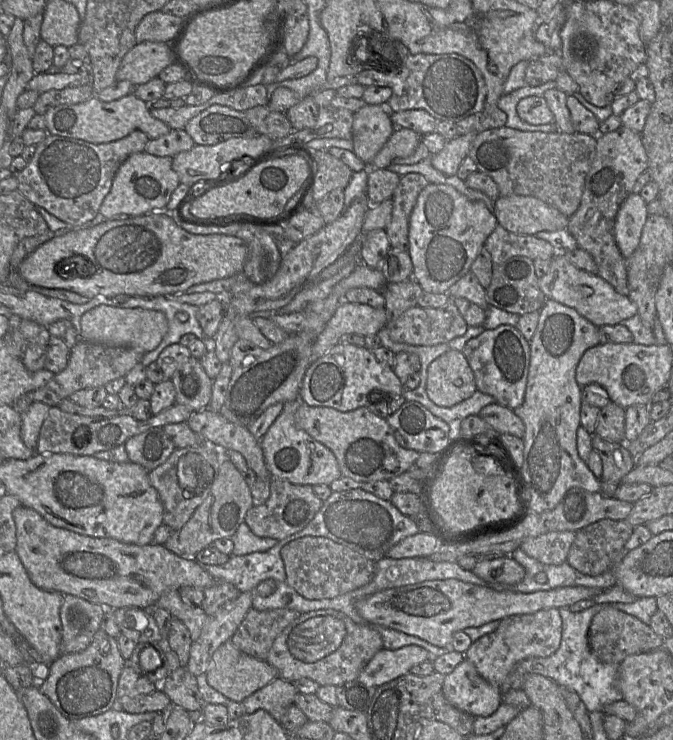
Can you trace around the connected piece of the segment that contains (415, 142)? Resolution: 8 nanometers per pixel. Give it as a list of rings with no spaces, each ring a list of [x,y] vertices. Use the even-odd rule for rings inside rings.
[[[397,127],[374,157],[371,167],[386,169],[392,164],[393,159],[412,155],[422,141],[422,136],[412,129]]]

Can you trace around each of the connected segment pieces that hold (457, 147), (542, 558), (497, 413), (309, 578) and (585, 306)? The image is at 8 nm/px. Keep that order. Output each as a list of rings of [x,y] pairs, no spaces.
[[[471,131],[448,140],[442,151],[432,155],[432,166],[447,176],[457,175],[458,168],[477,135],[477,131]]]
[[[573,531],[549,532],[527,539],[519,549],[543,564],[560,565],[567,561],[574,539]]]
[[[498,403],[482,408],[478,416],[489,424],[497,433],[524,437],[525,425],[513,410]]]
[[[305,536],[289,542],[281,550],[286,572],[286,582],[309,600],[335,598],[368,584],[375,574],[375,563],[348,546],[326,537]]]
[[[557,252],[551,259],[548,273],[539,278],[539,286],[546,299],[574,308],[597,327],[622,323],[638,313],[637,305],[629,296],[618,293],[597,274],[591,274],[576,267],[562,252]]]

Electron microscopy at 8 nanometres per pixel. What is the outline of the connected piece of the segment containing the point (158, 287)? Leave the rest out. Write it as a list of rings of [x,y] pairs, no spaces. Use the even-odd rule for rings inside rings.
[[[164,211],[109,219],[54,237],[23,261],[20,273],[30,284],[75,292],[88,299],[119,295],[154,297],[184,292],[193,285],[231,277],[243,271],[247,257],[248,248],[242,239],[224,234],[191,234]],[[74,258],[87,259],[93,264],[94,271],[86,277],[69,276],[66,267]]]

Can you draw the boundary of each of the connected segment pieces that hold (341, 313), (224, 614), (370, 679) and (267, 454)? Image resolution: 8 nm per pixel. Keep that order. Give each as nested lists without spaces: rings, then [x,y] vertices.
[[[343,303],[313,343],[310,363],[340,343],[344,334],[359,334],[363,337],[377,335],[387,323],[385,308],[373,308],[359,303]]]
[[[273,579],[260,582],[254,591],[241,592],[237,599],[228,603],[214,615],[208,616],[199,638],[192,641],[187,665],[194,676],[206,674],[214,652],[230,641],[247,612],[252,608],[253,595],[268,596],[276,588]]]
[[[408,645],[397,650],[383,648],[367,663],[358,675],[357,681],[368,686],[378,687],[402,675],[410,673],[411,668],[417,664],[425,662],[426,660],[433,662],[434,659],[435,658],[433,658],[428,651],[417,645]]]
[[[300,399],[284,403],[283,411],[260,440],[266,465],[272,476],[300,485],[327,485],[342,477],[333,452],[295,424]]]

